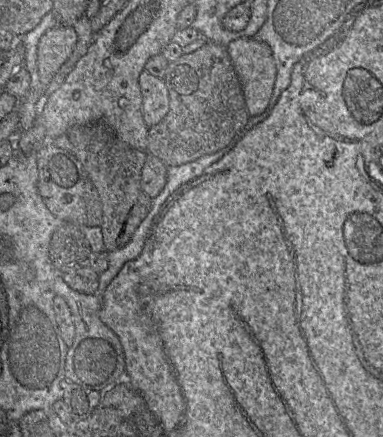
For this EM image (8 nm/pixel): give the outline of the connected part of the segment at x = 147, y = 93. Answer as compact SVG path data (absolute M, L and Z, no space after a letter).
M146 70L140 74L139 85L142 93L142 113L150 128L161 122L169 111L170 97L164 78L159 78Z

